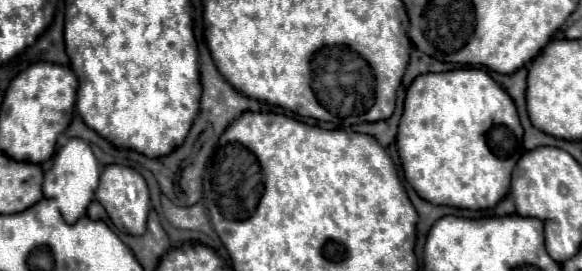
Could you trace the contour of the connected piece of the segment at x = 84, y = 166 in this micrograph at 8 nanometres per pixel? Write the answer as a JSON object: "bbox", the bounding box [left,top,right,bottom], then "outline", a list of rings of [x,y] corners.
{"bbox":[43,139,99,223],"outline":[[[69,139],[53,157],[51,169],[45,173],[43,179],[43,195],[47,199],[55,199],[59,205],[59,211],[67,223],[75,223],[87,213],[89,203],[93,201],[95,187],[99,185],[99,165],[97,159],[83,139]]]}

